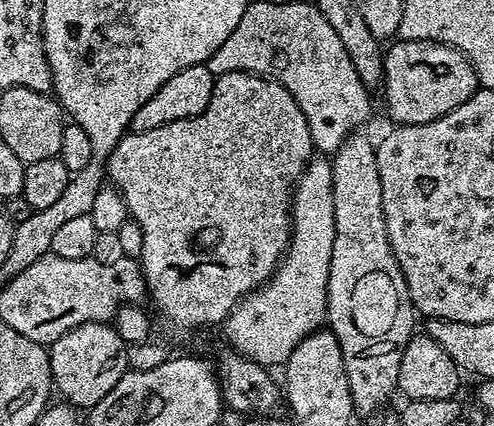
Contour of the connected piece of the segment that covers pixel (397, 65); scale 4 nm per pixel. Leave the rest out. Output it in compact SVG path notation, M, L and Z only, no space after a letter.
M396 40L394 44L383 59L381 89L387 92L387 113L395 125L420 125L441 119L475 94L475 72L459 49L436 41Z

